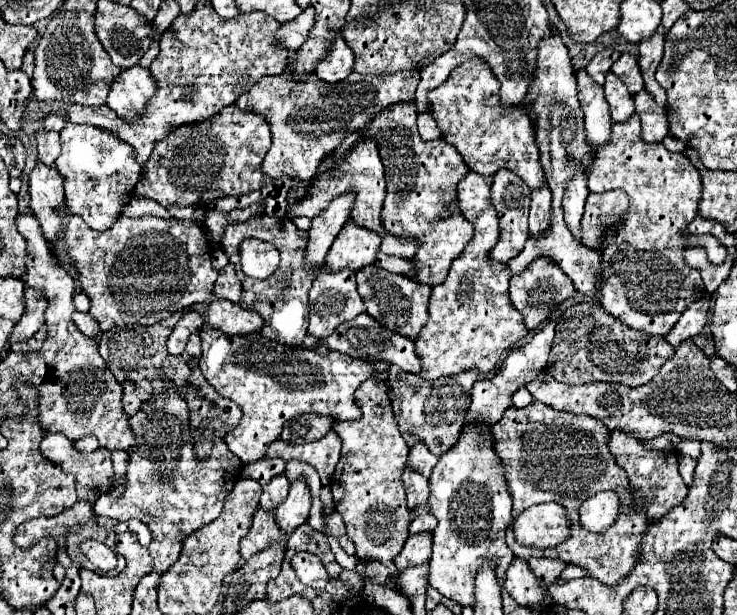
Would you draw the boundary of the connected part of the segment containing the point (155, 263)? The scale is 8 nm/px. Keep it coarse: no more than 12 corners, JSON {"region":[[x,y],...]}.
{"region":[[70,216],[62,242],[102,332],[212,298],[194,220]]}

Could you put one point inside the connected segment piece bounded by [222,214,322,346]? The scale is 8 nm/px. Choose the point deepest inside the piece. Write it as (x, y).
(282, 300)

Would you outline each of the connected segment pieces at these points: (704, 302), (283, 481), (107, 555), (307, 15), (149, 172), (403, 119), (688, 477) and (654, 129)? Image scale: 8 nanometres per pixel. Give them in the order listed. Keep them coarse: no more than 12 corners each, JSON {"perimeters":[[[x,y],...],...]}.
{"perimeters":[[[708,298],[696,300],[666,340],[678,348],[702,332]],[[286,474],[276,476],[264,486],[260,506],[274,510],[286,498]],[[96,540],[80,542],[80,550],[98,570],[116,568],[116,554]],[[314,6],[276,32],[282,48],[294,52],[306,42],[314,24]],[[232,104],[157,142],[136,194],[206,206],[260,190],[270,128]],[[394,102],[362,132],[386,170],[382,224],[416,236],[418,282],[446,280],[472,224],[444,206],[468,172],[426,142],[416,104]],[[680,456],[680,474],[686,486],[692,484],[696,460]],[[652,94],[634,96],[646,144],[668,134],[666,110]]]}

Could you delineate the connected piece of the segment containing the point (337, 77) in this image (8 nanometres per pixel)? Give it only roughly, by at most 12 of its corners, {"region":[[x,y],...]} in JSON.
{"region":[[336,30],[328,56],[314,72],[324,82],[340,82],[352,72],[354,52]]}

